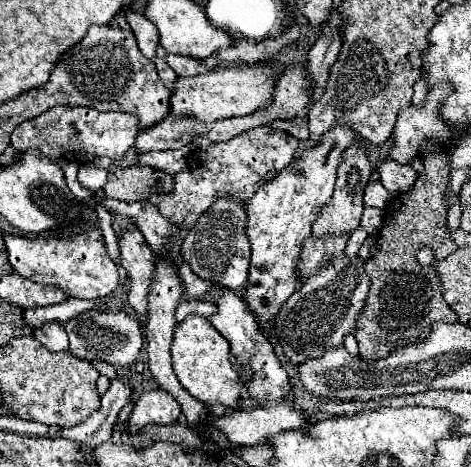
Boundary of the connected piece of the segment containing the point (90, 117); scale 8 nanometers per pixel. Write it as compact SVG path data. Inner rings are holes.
M56 106L42 112L36 118L22 122L12 132L12 146L18 152L34 148L46 154L50 160L64 158L74 164L88 164L92 158L100 158L100 156L122 160L124 152L136 140L138 134L136 122L138 118L126 112L98 112L94 108L84 108L84 106L76 106L76 108Z

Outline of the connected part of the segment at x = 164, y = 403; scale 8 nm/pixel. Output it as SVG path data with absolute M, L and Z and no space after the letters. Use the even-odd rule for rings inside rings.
M162 388L144 392L128 418L130 432L138 432L138 428L146 424L172 424L180 418L180 404Z

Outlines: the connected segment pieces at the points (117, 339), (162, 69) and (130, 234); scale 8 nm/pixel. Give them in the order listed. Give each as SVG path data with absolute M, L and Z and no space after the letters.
M86 310L66 322L66 334L70 340L72 356L80 360L100 360L108 362L114 368L128 368L138 360L140 348L144 344L142 324L138 318L126 314L124 310Z
M156 58L154 60L154 64L156 64L156 70L158 70L158 74L160 74L160 80L162 82L166 82L166 88L170 90L170 92L174 92L174 80L176 80L176 72L166 64L166 60L162 60L162 58Z
M130 226L122 234L118 234L118 248L120 248L120 266L126 270L130 278L128 304L138 314L146 314L148 286L154 274L152 270L154 252L150 250L142 232L136 226Z

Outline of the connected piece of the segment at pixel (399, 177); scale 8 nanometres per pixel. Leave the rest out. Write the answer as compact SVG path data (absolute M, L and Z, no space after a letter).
M384 160L378 164L378 174L380 174L380 182L384 184L384 188L390 194L398 194L398 192L408 192L414 182L416 182L416 172L414 168L402 168L402 164L392 164L392 160Z

